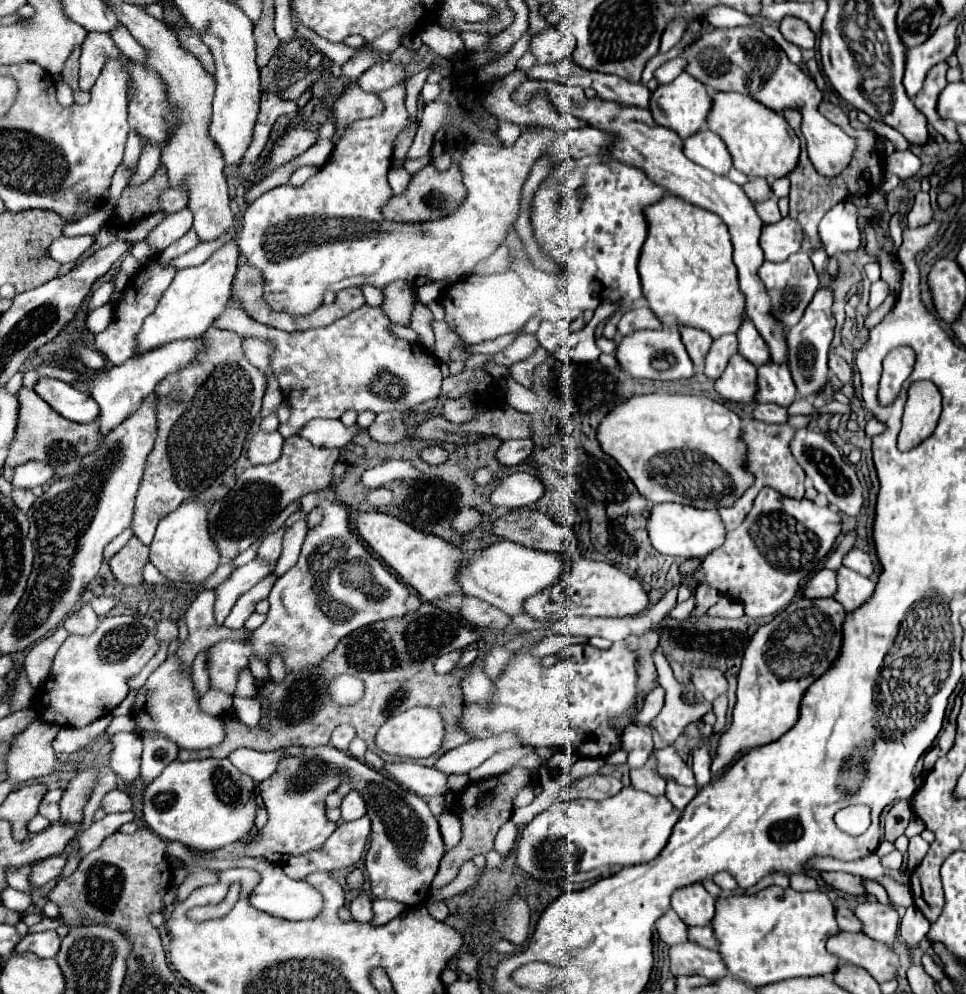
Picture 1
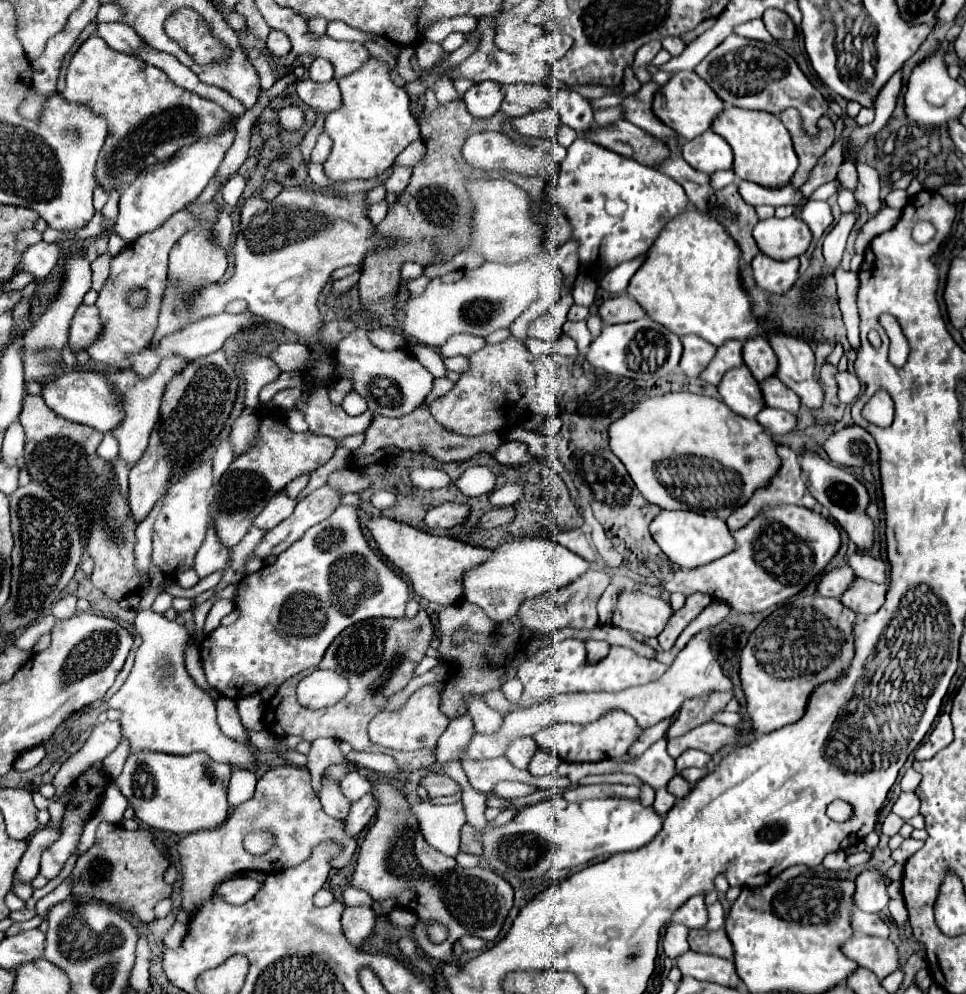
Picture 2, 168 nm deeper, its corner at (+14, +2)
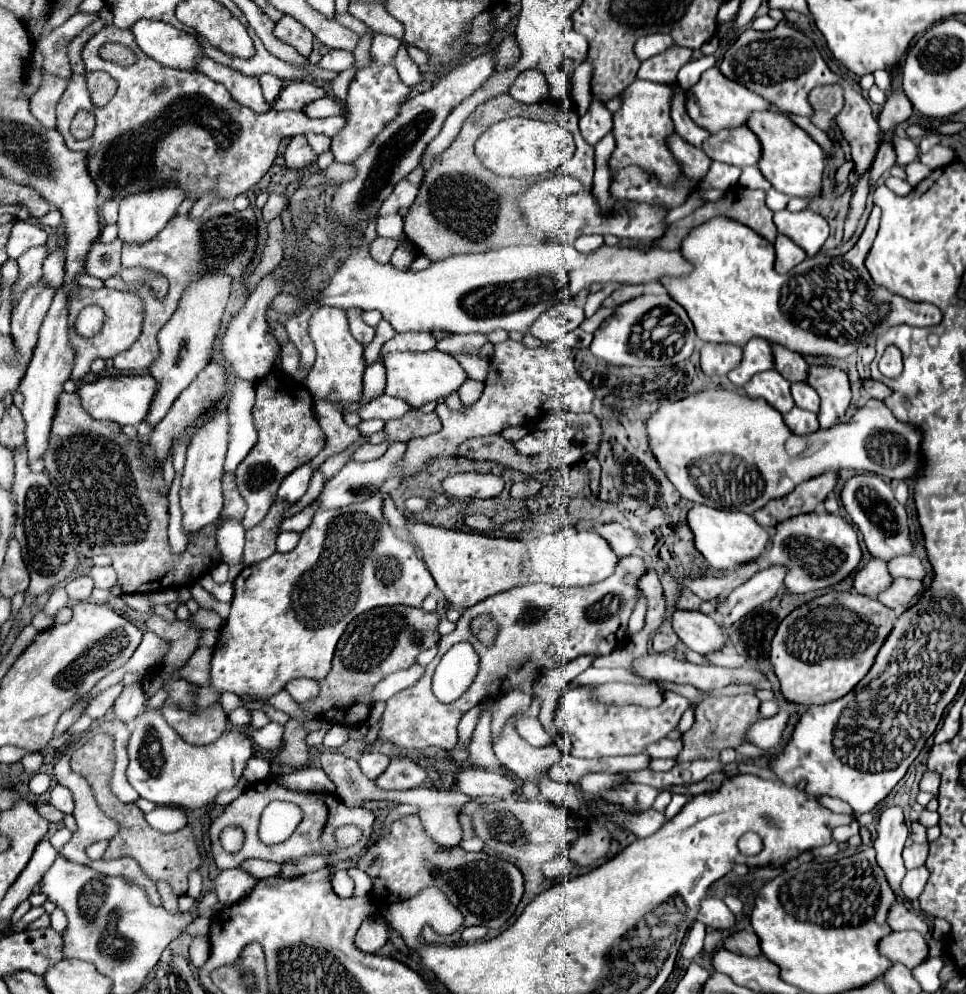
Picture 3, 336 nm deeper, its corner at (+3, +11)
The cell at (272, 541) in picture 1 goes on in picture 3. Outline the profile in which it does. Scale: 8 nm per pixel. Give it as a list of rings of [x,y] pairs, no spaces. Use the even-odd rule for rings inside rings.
[[[303,464],[299,466],[297,470],[293,470],[279,486],[279,492],[277,492],[277,500],[281,502],[289,502],[289,504],[295,504],[307,490],[307,484],[309,484],[309,478],[311,478],[313,470],[309,464]]]

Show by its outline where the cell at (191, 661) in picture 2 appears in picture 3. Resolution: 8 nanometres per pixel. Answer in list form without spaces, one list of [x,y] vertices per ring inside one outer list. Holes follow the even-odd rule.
[[[240,706],[229,714],[228,719],[233,726],[243,728],[251,723],[250,711]]]

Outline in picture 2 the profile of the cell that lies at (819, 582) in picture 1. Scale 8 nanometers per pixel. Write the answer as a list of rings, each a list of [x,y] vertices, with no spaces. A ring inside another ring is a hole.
[[[838,567],[838,569],[822,575],[822,579],[818,583],[818,593],[822,597],[840,599],[846,593],[848,585],[852,585],[852,579],[856,579],[856,575],[852,573],[850,567]]]

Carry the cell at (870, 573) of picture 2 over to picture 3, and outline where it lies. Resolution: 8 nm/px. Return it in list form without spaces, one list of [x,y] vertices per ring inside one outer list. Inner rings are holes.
[[[895,556],[887,562],[887,570],[891,576],[903,576],[903,578],[923,578],[925,568],[919,558],[915,556]]]

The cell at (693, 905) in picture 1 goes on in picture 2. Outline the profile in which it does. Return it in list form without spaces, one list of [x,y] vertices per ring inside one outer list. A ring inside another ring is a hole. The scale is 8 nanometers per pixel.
[[[702,895],[692,897],[690,901],[686,901],[672,917],[674,923],[682,923],[688,929],[702,929],[708,923],[708,909],[704,903]]]

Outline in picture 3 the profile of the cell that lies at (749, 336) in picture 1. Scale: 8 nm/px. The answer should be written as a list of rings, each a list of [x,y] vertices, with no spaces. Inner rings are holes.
[[[771,344],[773,350],[773,362],[775,362],[775,370],[779,374],[783,374],[783,378],[787,378],[789,382],[805,382],[807,378],[807,362],[803,360],[801,354],[779,346],[779,344]]]

